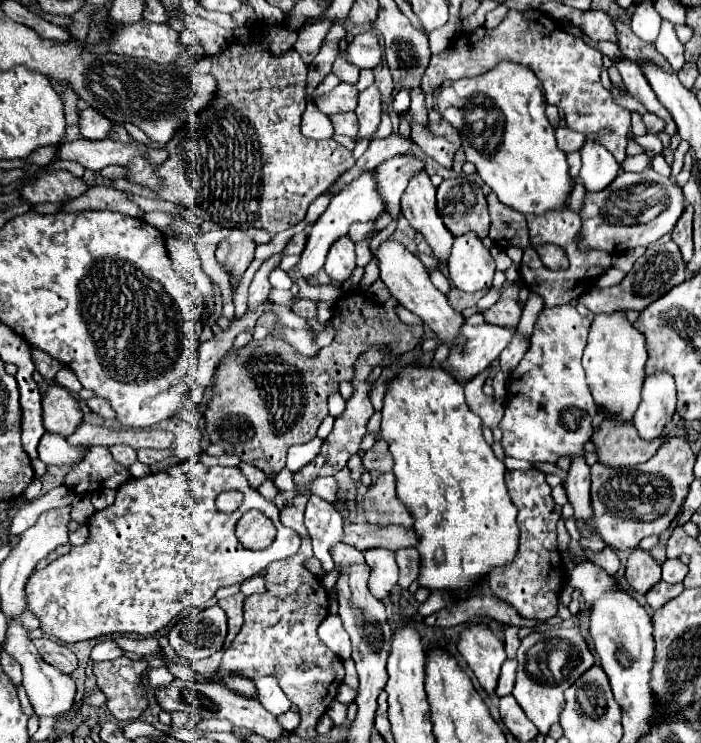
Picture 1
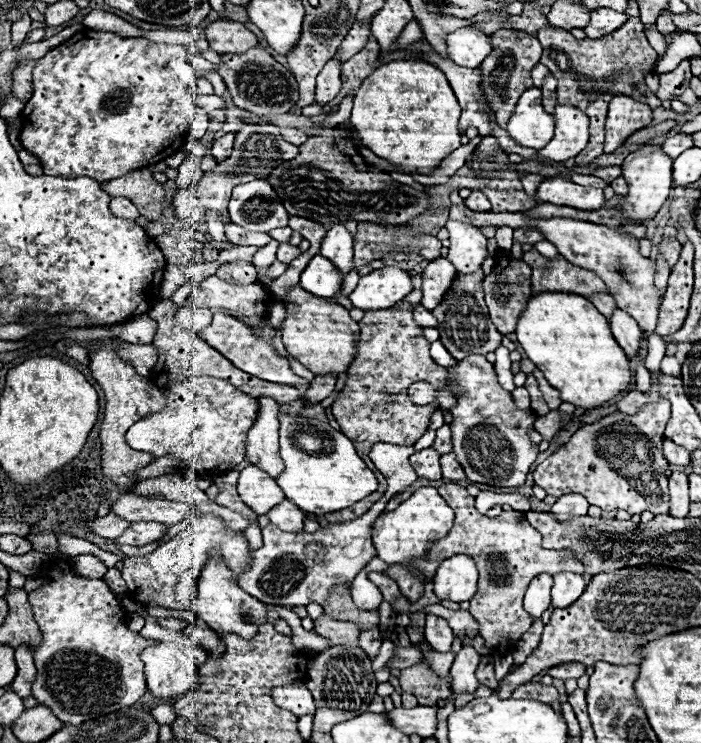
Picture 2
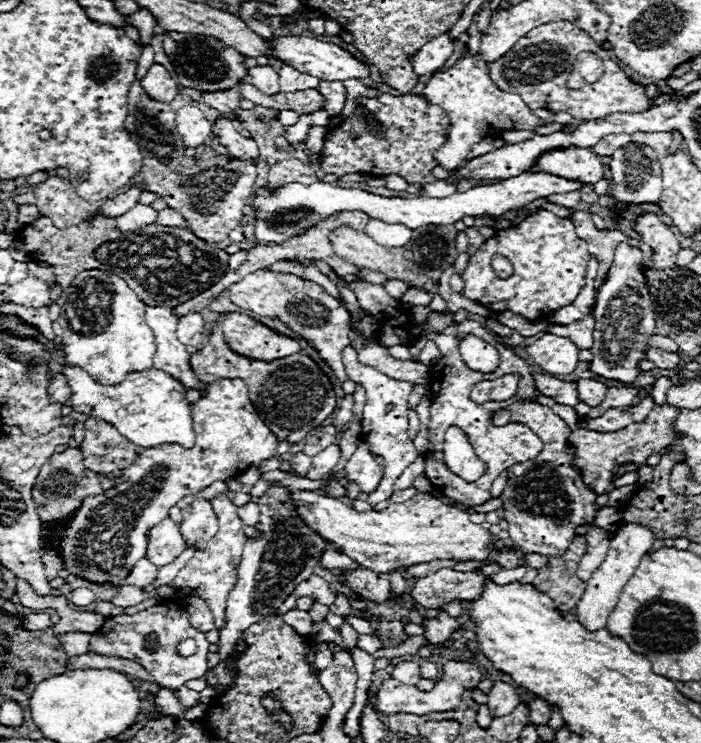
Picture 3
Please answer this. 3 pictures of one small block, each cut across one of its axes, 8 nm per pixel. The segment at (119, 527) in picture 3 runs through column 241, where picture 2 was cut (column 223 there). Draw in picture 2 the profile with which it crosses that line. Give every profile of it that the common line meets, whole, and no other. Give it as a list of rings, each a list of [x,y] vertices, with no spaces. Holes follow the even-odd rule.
[[[198,376],[180,384],[172,384],[170,388],[162,388],[162,394],[166,398],[166,406],[160,412],[144,416],[126,432],[126,442],[130,444],[130,448],[138,452],[150,452],[154,458],[172,456],[198,476],[218,476],[236,468],[244,460],[246,434],[252,426],[252,420],[256,418],[256,398],[240,392],[226,380],[214,376]]]

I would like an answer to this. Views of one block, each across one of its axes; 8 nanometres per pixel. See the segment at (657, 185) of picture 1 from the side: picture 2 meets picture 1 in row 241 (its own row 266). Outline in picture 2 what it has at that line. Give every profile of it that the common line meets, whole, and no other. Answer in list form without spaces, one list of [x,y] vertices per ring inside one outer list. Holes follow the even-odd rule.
[[[463,205],[450,206],[450,218],[454,220],[468,220],[478,226],[510,226],[510,228],[524,228],[524,226],[536,226],[540,232],[544,232],[546,240],[550,240],[558,252],[572,262],[574,266],[586,268],[596,272],[600,280],[604,280],[608,292],[616,300],[618,308],[624,308],[644,332],[652,330],[652,324],[656,322],[656,314],[660,308],[658,302],[658,288],[654,286],[656,280],[656,262],[650,258],[644,258],[640,254],[640,240],[624,234],[616,228],[594,224],[594,222],[584,222],[584,220],[572,220],[572,218],[524,218],[520,212],[472,212]],[[457,207],[457,208],[456,208]]]

